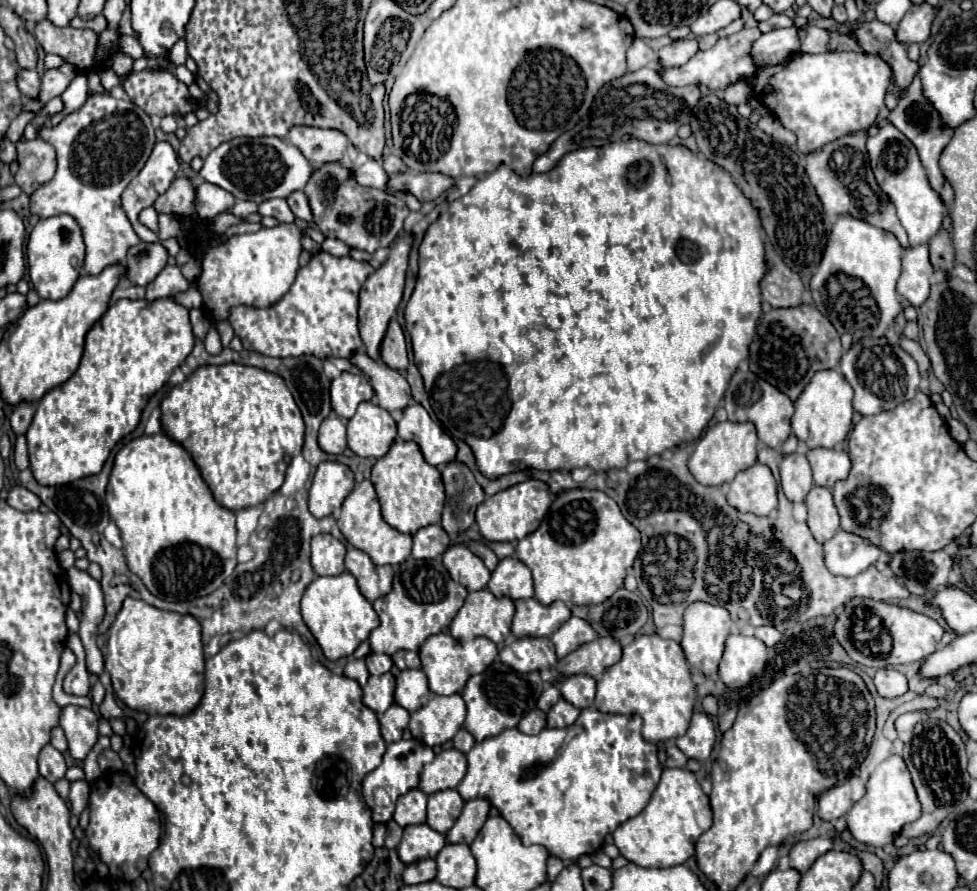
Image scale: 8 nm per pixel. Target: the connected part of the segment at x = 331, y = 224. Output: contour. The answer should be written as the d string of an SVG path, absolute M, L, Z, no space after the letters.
M340 164L320 166L304 188L310 208L314 212L314 222L326 238L338 238L350 248L366 250L374 254L380 246L390 246L402 232L402 222L410 214L406 202L398 196L388 196L378 188L358 186L346 168Z

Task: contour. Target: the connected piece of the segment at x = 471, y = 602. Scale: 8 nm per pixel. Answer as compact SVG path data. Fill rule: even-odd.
M486 588L470 592L450 624L450 634L460 642L486 636L500 644L510 634L512 616L514 604L510 598L496 598Z

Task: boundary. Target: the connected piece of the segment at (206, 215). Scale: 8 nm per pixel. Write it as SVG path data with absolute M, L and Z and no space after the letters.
M202 182L196 190L196 210L202 220L212 220L216 214L230 210L236 204L236 198L230 192L224 192L220 186Z

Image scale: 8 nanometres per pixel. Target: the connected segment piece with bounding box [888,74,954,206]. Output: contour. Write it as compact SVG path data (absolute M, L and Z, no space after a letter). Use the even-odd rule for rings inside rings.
M916 74L912 84L908 88L904 88L904 92L900 92L898 96L898 104L896 108L890 112L888 120L904 134L908 136L908 140L916 146L918 154L920 154L920 160L926 168L926 174L928 174L928 180L932 184L932 188L940 194L940 198L946 202L946 206L952 206L954 202L954 190L950 186L950 182L944 178L940 166L938 166L938 158L940 158L940 152L942 148L950 142L952 138L952 128L948 128L944 122L942 122L942 116L936 112L936 108L932 108L932 104L928 104L928 98L924 96L922 92L922 84L920 84L920 76Z

